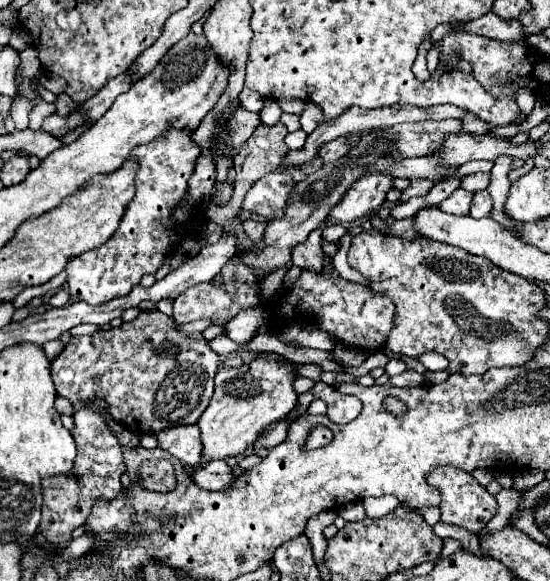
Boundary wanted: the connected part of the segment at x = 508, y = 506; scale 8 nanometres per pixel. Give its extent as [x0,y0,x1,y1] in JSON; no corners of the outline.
[484,488,522,531]

